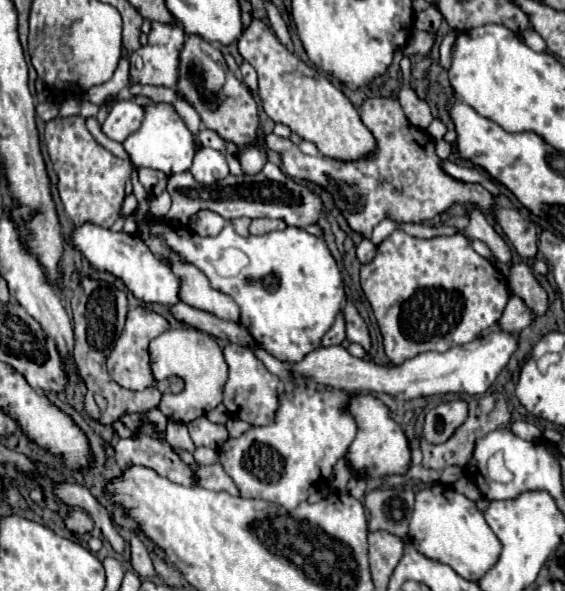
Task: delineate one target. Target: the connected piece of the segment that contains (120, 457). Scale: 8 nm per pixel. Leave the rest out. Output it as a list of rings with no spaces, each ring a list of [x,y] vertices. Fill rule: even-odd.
[[[146,424],[140,434],[134,434],[128,440],[120,440],[114,446],[114,456],[122,472],[132,466],[144,466],[174,484],[194,486],[192,468],[172,452],[166,440],[162,440],[150,424]]]

